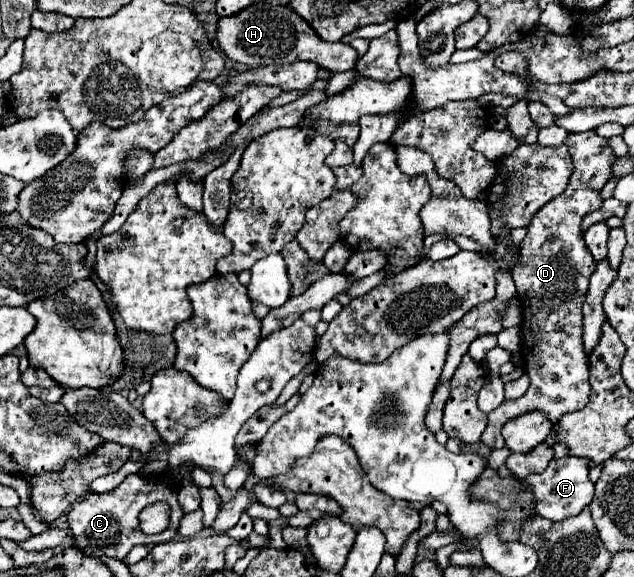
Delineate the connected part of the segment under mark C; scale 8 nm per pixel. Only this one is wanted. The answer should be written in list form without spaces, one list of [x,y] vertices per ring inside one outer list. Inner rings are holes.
[[[167,471],[163,473],[155,473],[155,475],[127,475],[125,481],[103,495],[85,495],[81,501],[77,501],[77,505],[71,507],[71,511],[67,513],[67,523],[69,523],[69,531],[73,533],[73,547],[77,551],[81,551],[85,557],[111,557],[117,561],[123,561],[129,551],[135,545],[145,545],[149,541],[149,537],[139,529],[139,513],[143,507],[153,505],[157,501],[167,501],[171,505],[171,525],[167,531],[163,531],[159,535],[159,541],[171,541],[177,537],[179,531],[179,521],[183,517],[181,513],[181,505],[177,501],[177,491],[179,491],[179,483],[177,481],[165,481]]]

